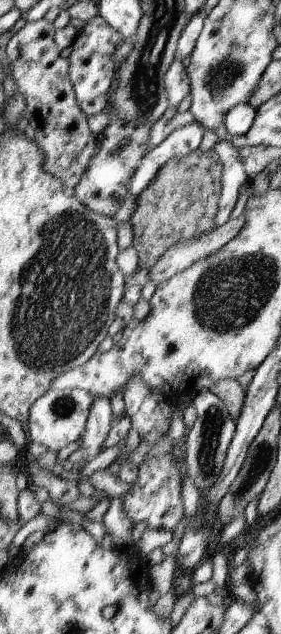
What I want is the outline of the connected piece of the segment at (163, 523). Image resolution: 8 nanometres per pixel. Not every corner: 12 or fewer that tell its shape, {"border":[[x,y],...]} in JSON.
{"border":[[174,455],[143,461],[125,486],[134,524],[172,530],[184,515]]}

